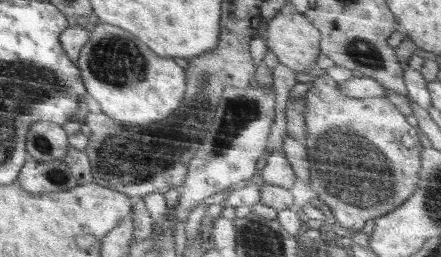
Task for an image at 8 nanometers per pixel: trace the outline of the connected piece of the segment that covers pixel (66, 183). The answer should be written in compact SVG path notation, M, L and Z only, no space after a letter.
M28 158L17 180L17 184L23 187L23 190L35 196L41 193L63 192L78 185L64 159L41 162Z

